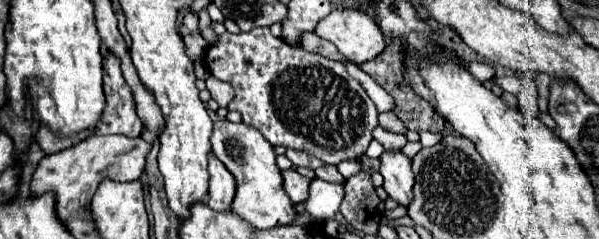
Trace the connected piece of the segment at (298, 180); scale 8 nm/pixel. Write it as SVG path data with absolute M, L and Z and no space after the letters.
M284 170L282 176L284 176L284 190L290 196L290 200L294 204L300 204L302 200L306 200L310 178L298 174L296 170Z

